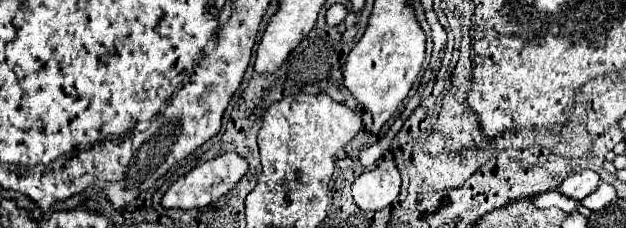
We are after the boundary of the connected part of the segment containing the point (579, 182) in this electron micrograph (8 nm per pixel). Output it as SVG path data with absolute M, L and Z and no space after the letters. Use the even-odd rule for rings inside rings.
M586 169L586 171L580 171L580 173L566 177L562 181L562 185L558 187L558 191L564 193L566 197L572 197L572 199L584 199L590 193L594 193L594 189L598 185L600 185L600 175L596 171Z

